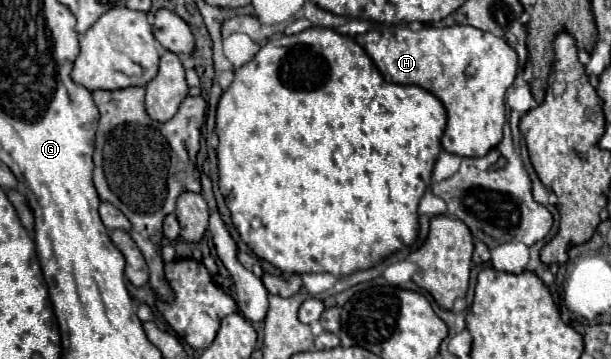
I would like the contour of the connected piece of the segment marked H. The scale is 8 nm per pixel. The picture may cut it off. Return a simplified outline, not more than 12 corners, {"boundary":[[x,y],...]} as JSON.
{"boundary":[[475,26],[355,40],[387,82],[443,102],[445,152],[501,142],[517,52]]}

